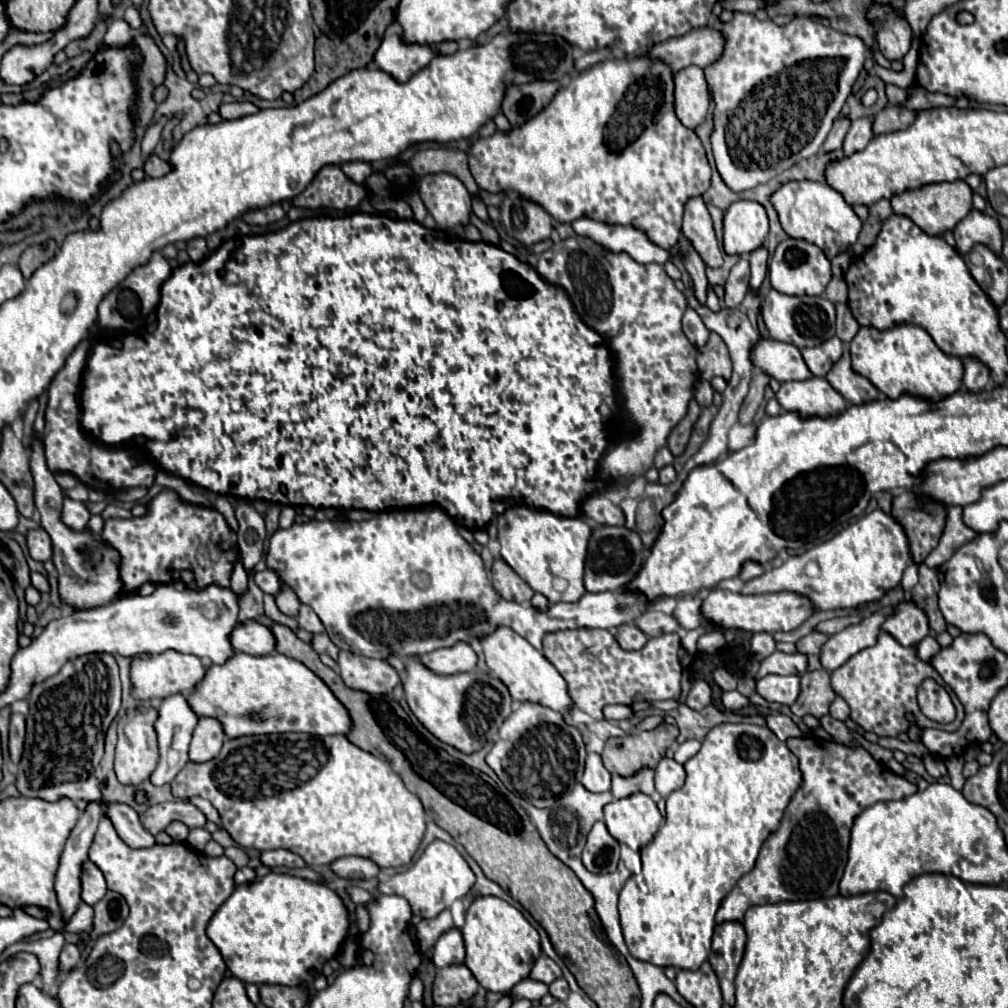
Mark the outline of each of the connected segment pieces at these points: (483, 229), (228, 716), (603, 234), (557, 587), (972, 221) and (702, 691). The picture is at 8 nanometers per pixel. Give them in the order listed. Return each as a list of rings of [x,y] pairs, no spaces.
[[[471,214],[471,224],[479,228],[479,232],[481,232],[481,236],[483,236],[483,242],[493,244],[493,246],[499,246],[499,234],[495,232],[493,226],[489,226],[487,222],[481,222],[475,214]]]
[[[237,652],[227,664],[211,664],[207,676],[187,696],[197,716],[217,718],[229,738],[277,732],[307,732],[315,736],[347,736],[353,728],[347,708],[329,686],[299,660],[279,652],[273,656],[251,656]]]
[[[579,218],[571,226],[579,236],[591,238],[595,244],[599,244],[609,252],[615,252],[615,254],[625,252],[639,264],[651,264],[651,262],[665,264],[675,258],[681,262],[685,260],[685,256],[677,256],[669,250],[659,248],[657,244],[651,244],[647,236],[643,236],[643,232],[639,232],[633,226],[611,226],[591,218]]]
[[[513,506],[499,516],[497,526],[501,558],[535,592],[547,596],[549,602],[575,602],[585,594],[583,566],[591,538],[591,526],[585,522],[585,518],[567,518],[527,506]]]
[[[975,208],[969,212],[969,216],[965,216],[955,226],[953,234],[955,234],[955,240],[957,240],[957,246],[955,248],[957,248],[957,252],[961,256],[967,254],[971,250],[971,246],[977,244],[977,242],[987,244],[991,250],[995,250],[997,254],[1001,254],[1003,240],[1001,240],[999,224],[991,216],[979,212]]]
[[[695,682],[691,692],[689,692],[689,698],[687,698],[687,706],[691,710],[703,710],[705,706],[709,706],[711,702],[711,688],[707,682]]]

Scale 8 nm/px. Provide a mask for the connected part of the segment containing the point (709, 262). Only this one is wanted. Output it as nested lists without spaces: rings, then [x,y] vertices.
[[[703,198],[687,202],[683,216],[683,236],[691,242],[707,268],[719,268],[723,264],[723,252],[719,248],[711,214]]]

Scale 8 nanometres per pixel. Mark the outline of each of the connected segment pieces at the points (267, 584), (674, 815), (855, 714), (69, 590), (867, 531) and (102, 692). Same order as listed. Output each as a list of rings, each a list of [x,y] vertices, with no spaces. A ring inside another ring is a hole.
[[[263,570],[263,572],[255,572],[253,574],[255,578],[255,584],[265,592],[265,594],[277,594],[279,588],[281,588],[281,580],[279,580],[279,574],[275,570]]]
[[[721,724],[713,728],[701,750],[685,762],[687,780],[667,798],[665,824],[655,840],[641,848],[643,872],[631,876],[619,894],[619,916],[629,952],[657,966],[697,970],[709,956],[715,912],[737,880],[751,872],[763,842],[779,828],[783,808],[803,784],[799,760],[767,726]]]
[[[887,632],[881,634],[881,638],[877,640],[875,646],[857,652],[843,666],[833,670],[831,686],[839,696],[843,696],[843,700],[847,700],[847,704],[851,708],[851,720],[855,724],[859,724],[865,732],[873,732],[879,738],[897,736],[899,732],[907,732],[909,722],[905,718],[905,712],[915,714],[914,724],[919,728],[939,728],[945,732],[955,732],[965,717],[963,705],[954,692],[941,680],[941,676],[935,672],[935,668],[931,668],[931,664],[927,664],[927,662],[921,662],[915,654],[915,648],[903,648]],[[925,678],[933,678],[949,693],[957,709],[956,718],[951,724],[937,724],[921,712],[917,702],[917,689]]]
[[[33,440],[33,452],[31,452],[31,472],[35,478],[35,506],[41,514],[41,526],[53,540],[53,562],[59,572],[59,592],[65,604],[75,604],[81,608],[95,608],[101,606],[113,598],[119,598],[119,572],[115,568],[115,552],[111,548],[103,548],[97,538],[93,538],[87,530],[83,532],[71,532],[61,522],[61,504],[63,494],[61,486],[55,482],[53,472],[45,464],[43,446],[41,442]],[[47,500],[53,500],[55,504],[49,506]]]
[[[873,510],[871,514],[863,516],[861,520],[853,522],[831,540],[799,554],[791,556],[779,568],[765,572],[743,584],[743,594],[765,594],[765,592],[797,592],[809,596],[815,604],[815,610],[833,610],[833,608],[853,608],[863,602],[871,602],[875,598],[885,596],[893,590],[901,576],[911,562],[911,548],[909,538],[903,528],[891,514],[883,510]],[[815,560],[821,566],[821,574],[817,578],[805,576],[803,568],[807,562]]]
[[[91,654],[67,662],[55,676],[35,684],[29,706],[25,752],[17,770],[21,796],[49,802],[61,798],[97,802],[129,848],[151,848],[155,838],[141,826],[137,812],[125,802],[105,800],[95,778],[95,766],[103,756],[105,730],[121,706],[121,682],[115,658],[109,654]],[[69,670],[73,670],[71,676]]]

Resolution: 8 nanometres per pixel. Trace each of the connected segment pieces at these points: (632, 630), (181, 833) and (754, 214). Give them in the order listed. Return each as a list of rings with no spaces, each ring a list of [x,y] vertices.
[[[621,626],[617,632],[617,642],[623,650],[641,650],[647,644],[647,636],[637,626]]]
[[[171,822],[165,832],[173,838],[173,840],[179,840],[179,842],[185,842],[187,840],[187,834],[189,834],[189,828],[183,824],[183,822]]]
[[[739,200],[729,206],[723,220],[723,248],[727,254],[747,254],[765,242],[767,212],[759,202]]]

